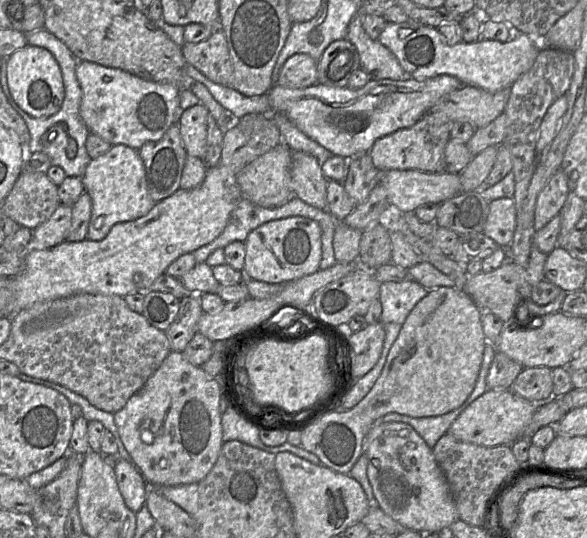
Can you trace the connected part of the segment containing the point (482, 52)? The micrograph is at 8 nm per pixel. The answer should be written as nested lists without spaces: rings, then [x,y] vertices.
[[[412,21],[388,22],[378,40],[396,56],[411,78],[422,81],[450,75],[460,80],[463,85],[476,86],[490,93],[509,89],[532,67],[540,50],[539,41],[524,33],[514,33],[507,42],[479,38],[471,43],[461,41],[449,45],[437,28]]]

